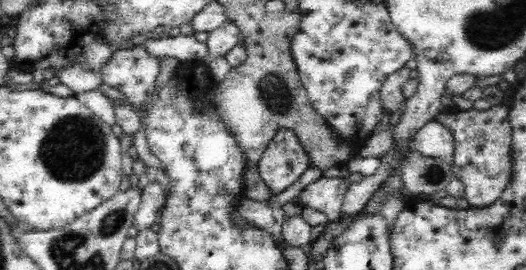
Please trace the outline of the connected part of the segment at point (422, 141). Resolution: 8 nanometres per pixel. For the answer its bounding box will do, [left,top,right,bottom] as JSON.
[412,119,453,165]

